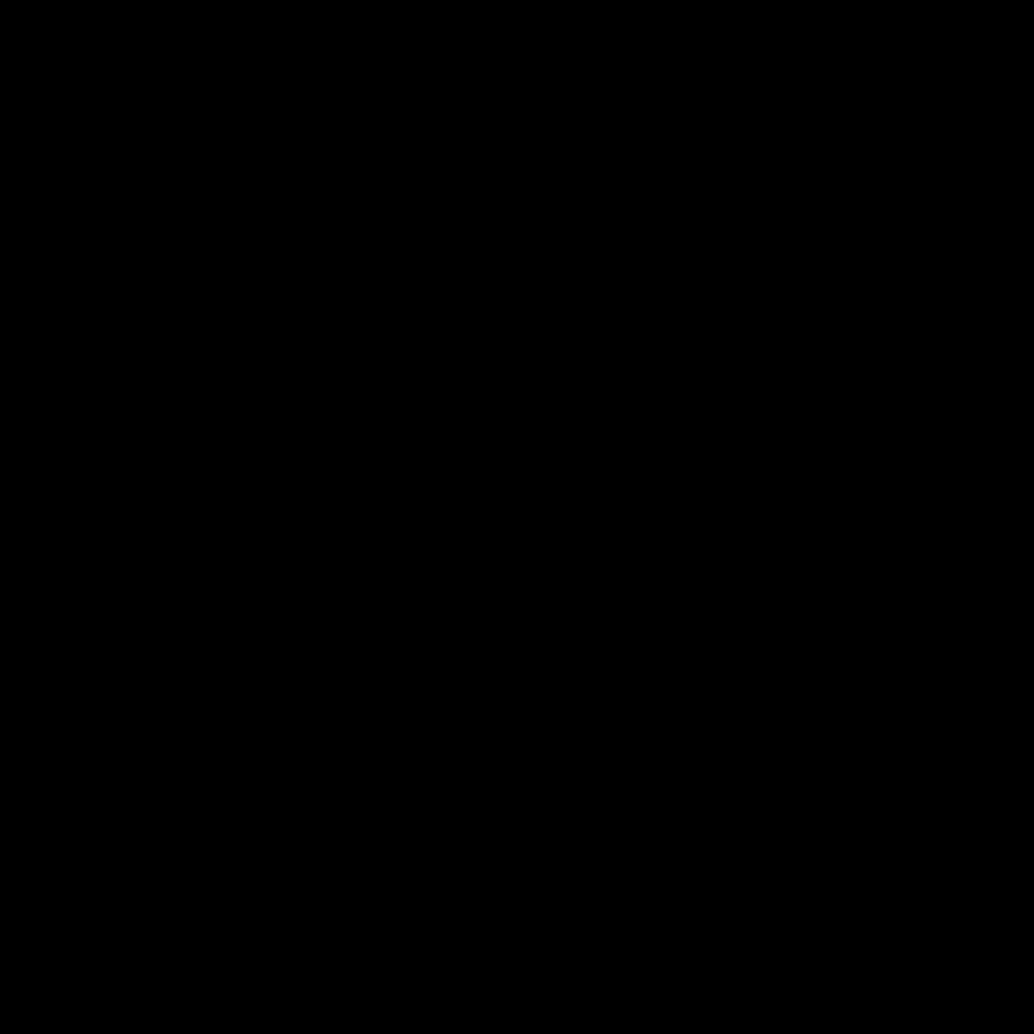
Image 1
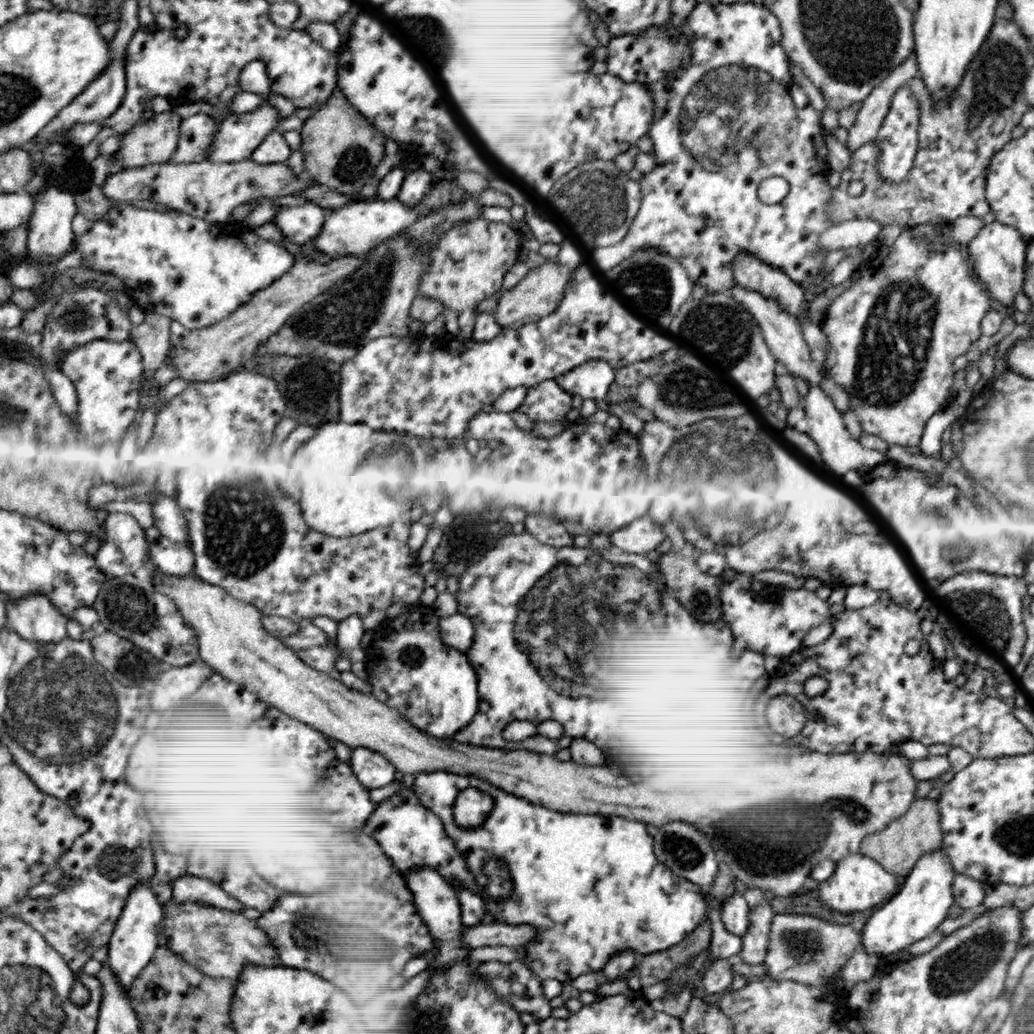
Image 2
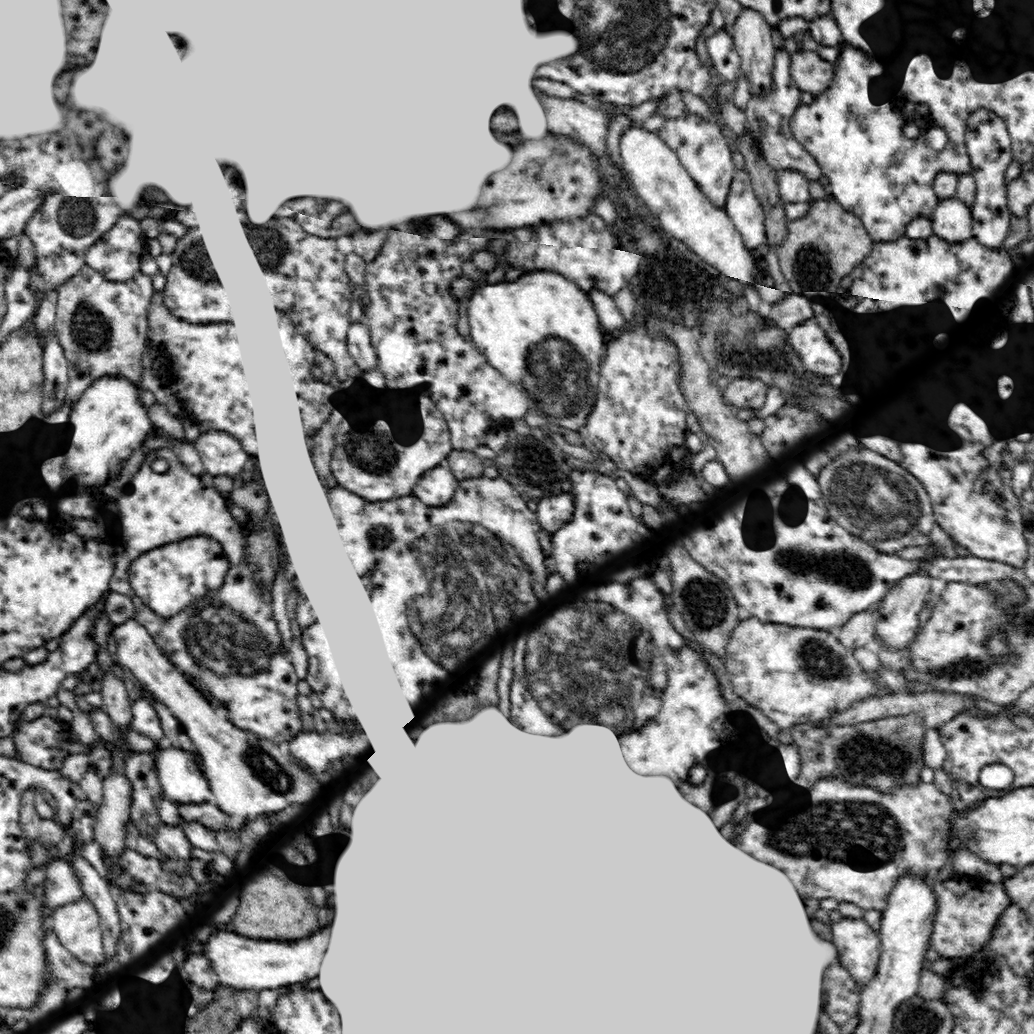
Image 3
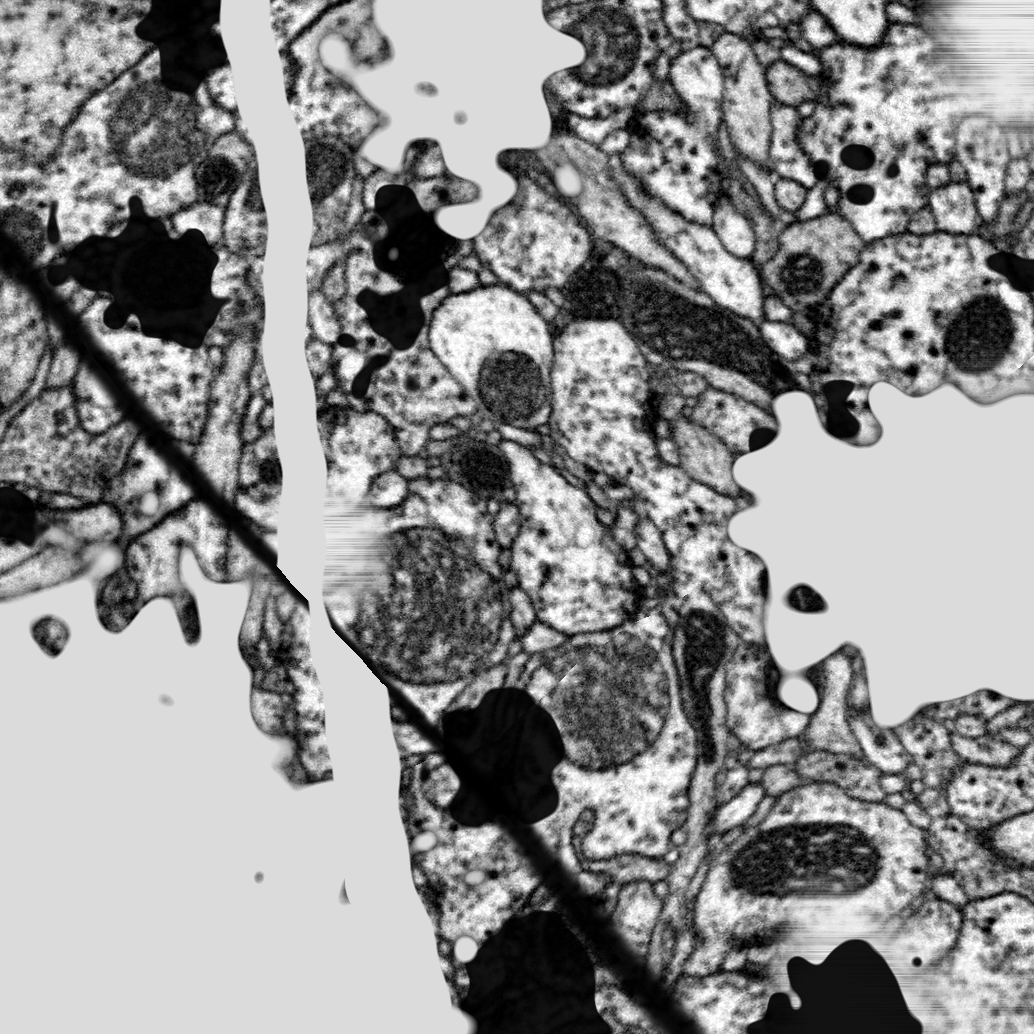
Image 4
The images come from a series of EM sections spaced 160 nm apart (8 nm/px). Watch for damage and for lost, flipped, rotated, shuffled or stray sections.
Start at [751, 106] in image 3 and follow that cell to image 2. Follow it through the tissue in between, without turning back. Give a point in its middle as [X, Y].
[237, 136]

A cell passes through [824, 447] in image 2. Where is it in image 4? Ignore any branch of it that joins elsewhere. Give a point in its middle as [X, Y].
[735, 813]

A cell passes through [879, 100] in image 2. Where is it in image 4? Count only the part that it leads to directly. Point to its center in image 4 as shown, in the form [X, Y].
[989, 752]

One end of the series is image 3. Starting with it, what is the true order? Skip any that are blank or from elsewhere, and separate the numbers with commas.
3, 4, 2

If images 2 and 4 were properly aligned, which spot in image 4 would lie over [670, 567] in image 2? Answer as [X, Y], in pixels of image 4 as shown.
[501, 672]

